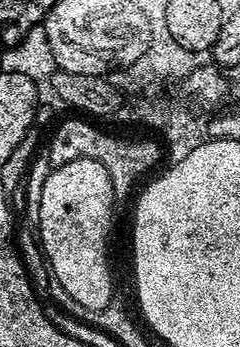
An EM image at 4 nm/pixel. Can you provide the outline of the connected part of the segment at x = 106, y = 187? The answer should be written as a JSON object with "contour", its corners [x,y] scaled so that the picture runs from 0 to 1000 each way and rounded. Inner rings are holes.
{"contour":[[[321,455],[304,467],[271,467],[271,478],[208,487],[188,513],[188,536],[171,536],[171,617],[154,637],[154,654],[163,654],[163,692],[179,700],[179,726],[196,735],[200,755],[213,758],[208,793],[271,836],[279,862],[333,876],[350,902],[363,905],[375,905],[388,893],[438,893],[438,882],[471,873],[471,853],[463,853],[463,761],[446,752],[446,677],[463,669],[463,620],[475,617],[479,597],[488,597],[488,579],[471,548],[471,524],[454,513],[454,490],[438,490],[438,478],[421,478],[421,467],[404,467],[388,455]]]}

